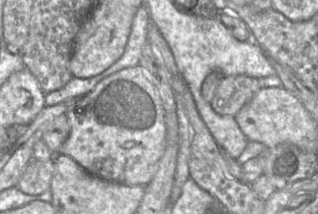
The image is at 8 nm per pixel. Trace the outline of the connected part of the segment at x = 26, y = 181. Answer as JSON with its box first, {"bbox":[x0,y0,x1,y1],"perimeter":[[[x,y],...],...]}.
{"bbox":[16,158,54,195],"perimeter":[[[54,158],[48,161],[32,160],[27,165],[16,187],[28,195],[40,195],[50,190],[54,169]]]}

